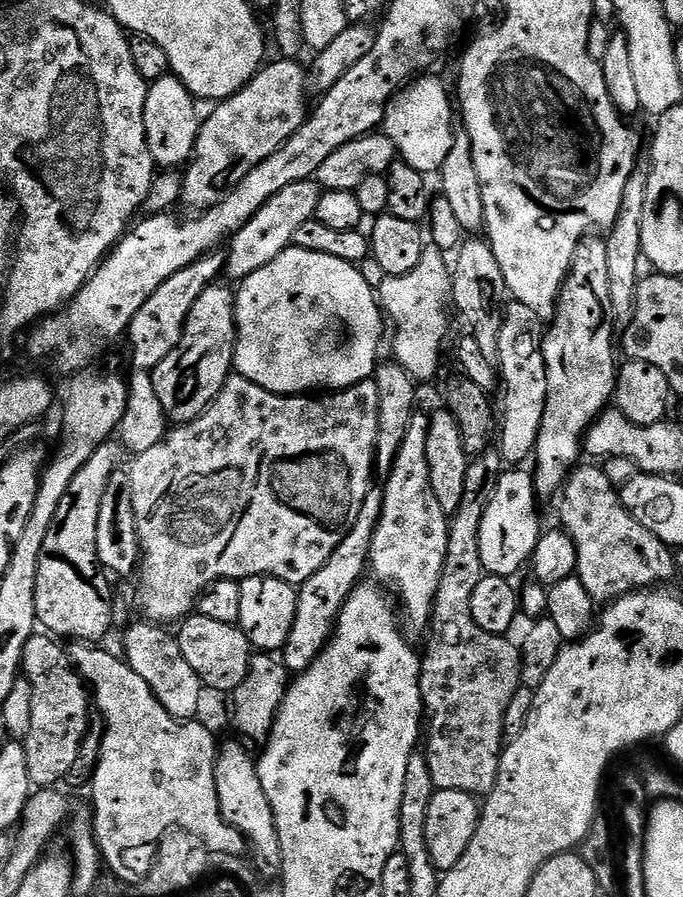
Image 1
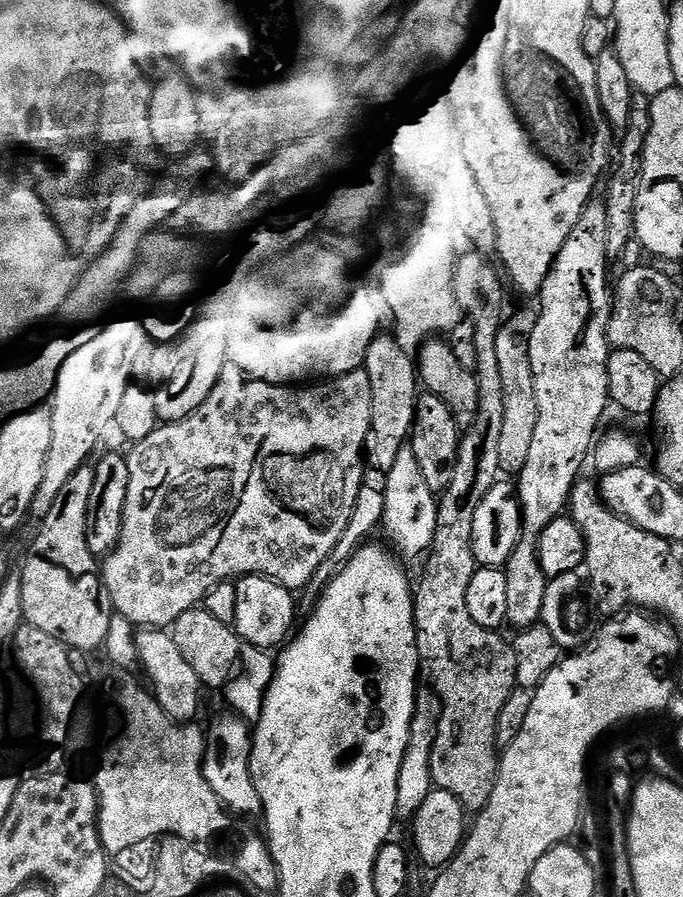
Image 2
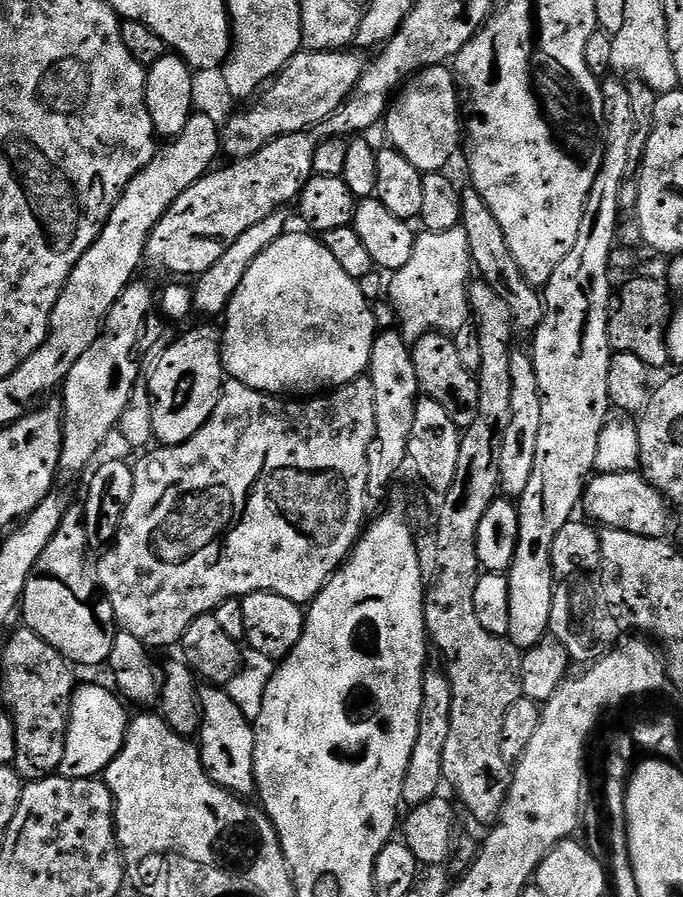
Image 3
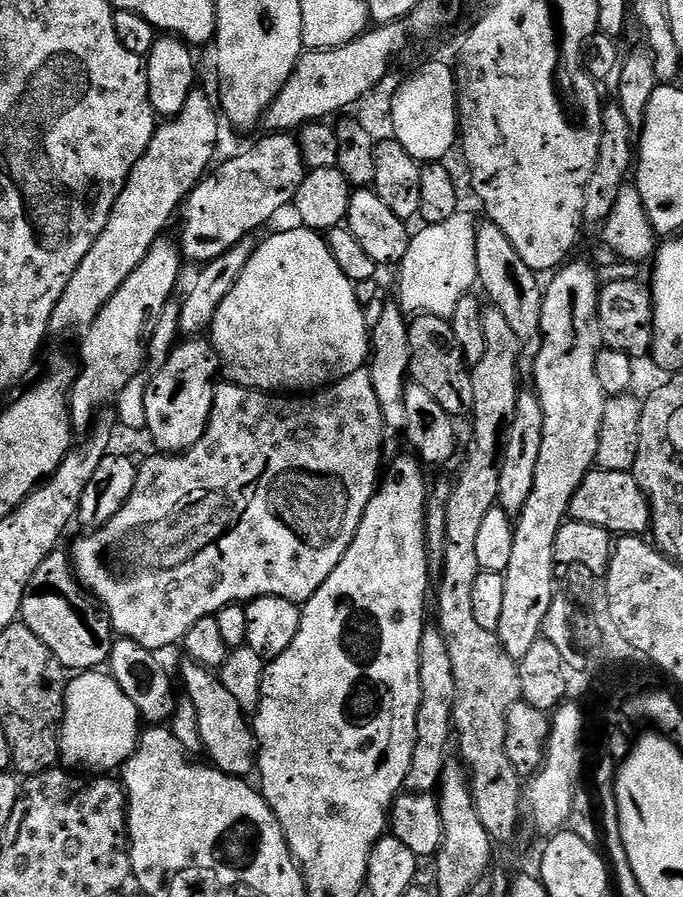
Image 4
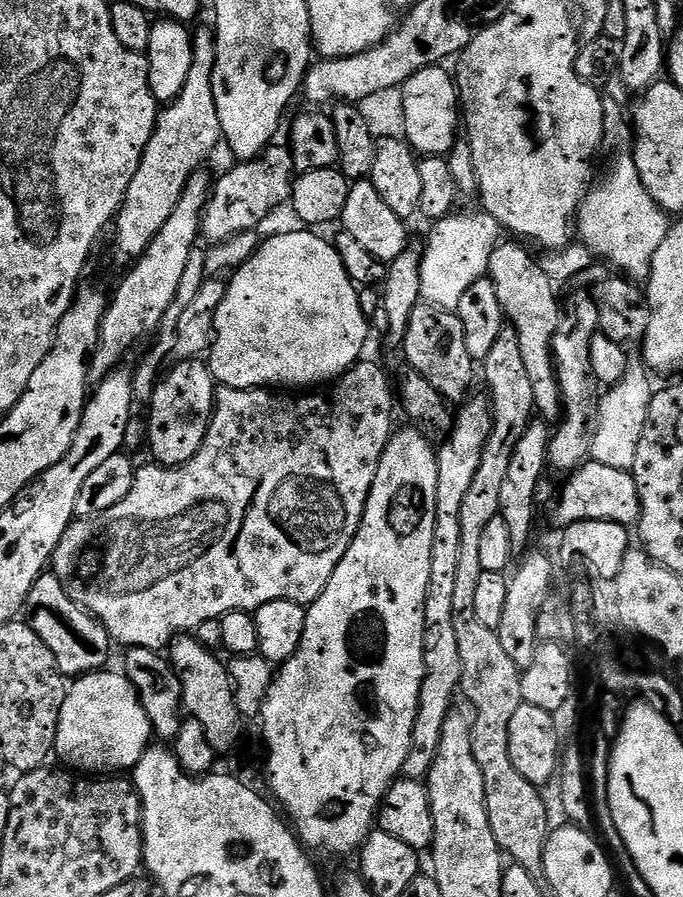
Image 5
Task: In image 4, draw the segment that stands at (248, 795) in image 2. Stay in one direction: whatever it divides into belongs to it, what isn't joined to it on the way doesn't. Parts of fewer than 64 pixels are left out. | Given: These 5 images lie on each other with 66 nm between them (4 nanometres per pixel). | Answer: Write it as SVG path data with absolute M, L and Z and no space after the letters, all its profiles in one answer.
M190 659L183 661L180 676L184 679L183 695L194 702L194 711L198 714L198 734L203 755L208 755L211 767L225 772L227 776L247 777L248 771L253 771L258 760L256 738L252 731L249 717L237 700L226 690L221 677L211 668L204 668Z

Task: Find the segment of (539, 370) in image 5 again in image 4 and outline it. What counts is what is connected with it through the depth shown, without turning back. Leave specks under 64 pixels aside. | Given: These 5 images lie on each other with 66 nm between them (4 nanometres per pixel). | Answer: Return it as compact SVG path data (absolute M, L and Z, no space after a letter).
M491 222L481 223L477 227L477 274L479 287L482 286L488 291L488 296L492 299L489 301L499 308L506 322L510 322L510 327L514 334L518 334L521 345L528 346L531 340L539 341L544 324L544 288L536 281L539 280L537 273L532 272L530 266L522 262L522 258L518 258L518 250L514 250L510 238L506 238L506 234L502 234L502 230L498 230L498 226Z

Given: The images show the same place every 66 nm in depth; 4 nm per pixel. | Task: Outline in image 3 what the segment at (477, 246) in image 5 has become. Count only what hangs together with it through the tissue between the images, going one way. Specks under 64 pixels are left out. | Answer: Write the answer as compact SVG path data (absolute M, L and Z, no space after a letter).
M463 225L442 232L426 230L417 235L410 262L391 277L390 284L394 310L401 321L400 333L407 343L415 343L426 332L454 334L467 325L470 318L466 295L469 274L472 274L469 236Z

